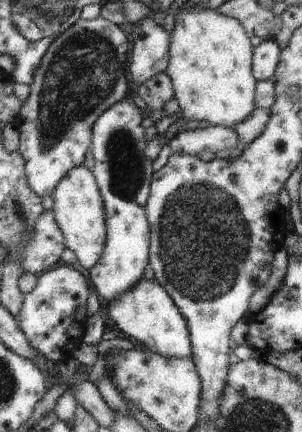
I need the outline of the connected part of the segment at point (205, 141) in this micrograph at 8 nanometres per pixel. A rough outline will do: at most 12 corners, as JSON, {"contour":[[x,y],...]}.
{"contour":[[231,127],[183,128],[170,136],[174,153],[236,147]]}

